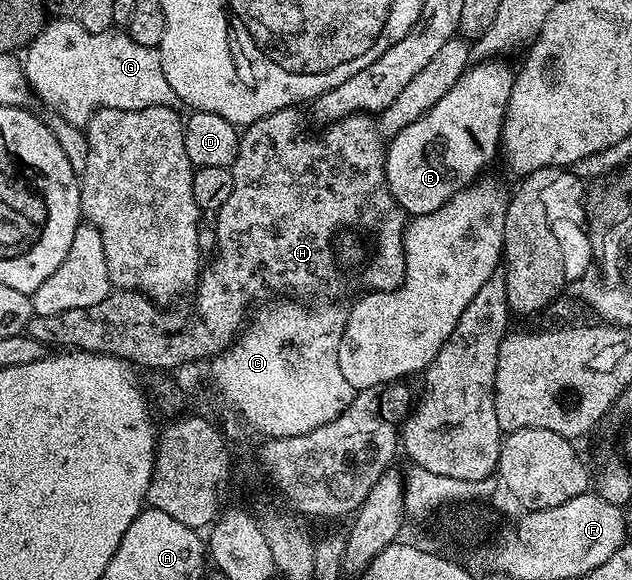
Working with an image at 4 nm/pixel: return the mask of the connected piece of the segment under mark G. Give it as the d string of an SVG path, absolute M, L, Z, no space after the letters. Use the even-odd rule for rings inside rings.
M77 17L50 18L40 33L24 48L23 66L32 94L36 97L38 95L43 102L50 103L61 114L59 116L64 122L77 128L84 128L89 118L102 107L138 111L148 107L167 107L175 99L171 85L167 85L158 48L131 41L128 33L121 29L89 32Z

